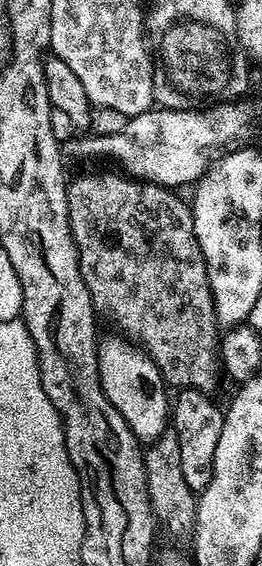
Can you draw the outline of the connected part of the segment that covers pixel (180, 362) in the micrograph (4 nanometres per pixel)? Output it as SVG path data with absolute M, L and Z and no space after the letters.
M92 171L89 175L78 176L73 183L71 180L66 187L68 225L72 230L72 239L76 243L76 253L80 258L80 275L84 279L86 289L92 298L92 308L101 320L109 319L120 330L117 332L123 333L136 347L152 358L154 365L158 365L164 382L169 388L183 389L189 387L195 391L212 393L216 387L216 382L222 379L222 364L218 354L222 331L218 326L216 310L214 309L214 297L210 289L210 277L206 273L206 261L202 257L202 249L198 245L198 237L194 233L191 206L185 200L183 203L176 196L179 194L175 190L160 187L156 183L149 183L128 173L121 174L115 175L112 171Z

